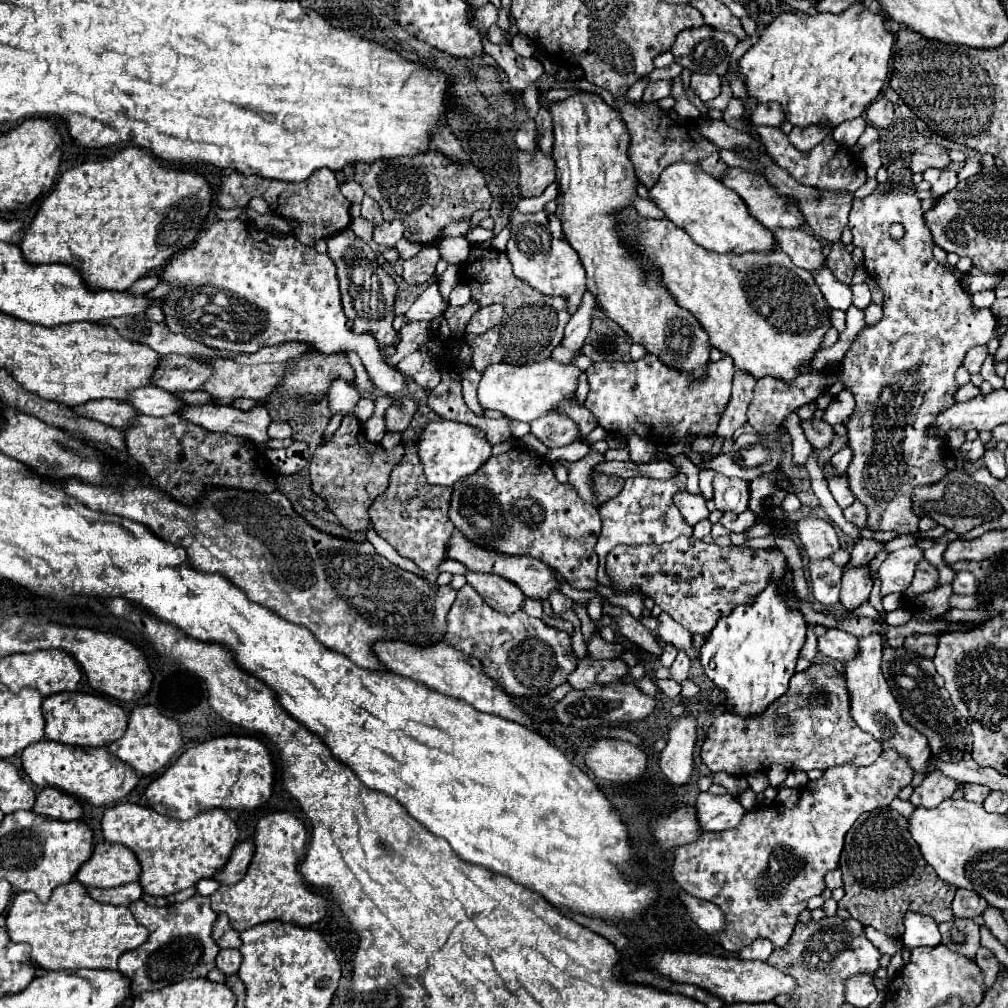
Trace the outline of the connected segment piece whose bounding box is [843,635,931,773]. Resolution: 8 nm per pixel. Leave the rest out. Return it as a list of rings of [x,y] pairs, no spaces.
[[[867,635],[859,639],[859,651],[853,659],[843,661],[845,667],[845,681],[849,691],[849,703],[851,703],[851,715],[857,721],[857,725],[871,733],[875,739],[881,741],[883,749],[897,749],[901,755],[909,759],[909,765],[913,771],[927,773],[927,759],[931,757],[929,745],[925,743],[925,735],[917,733],[913,727],[909,727],[901,719],[899,703],[895,701],[893,693],[889,691],[889,685],[881,673],[881,635]]]

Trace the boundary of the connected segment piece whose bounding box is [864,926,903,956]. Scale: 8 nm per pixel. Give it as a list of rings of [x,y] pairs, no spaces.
[[[864,926],[867,938],[881,951],[882,954],[893,956],[903,948],[903,943],[900,938],[888,936],[877,931],[871,926]]]

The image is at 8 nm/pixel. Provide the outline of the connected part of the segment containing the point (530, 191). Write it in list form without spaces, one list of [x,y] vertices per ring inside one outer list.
[[[535,149],[535,155],[519,151],[519,195],[521,197],[539,197],[555,181],[555,163],[551,155],[543,155],[541,149]]]

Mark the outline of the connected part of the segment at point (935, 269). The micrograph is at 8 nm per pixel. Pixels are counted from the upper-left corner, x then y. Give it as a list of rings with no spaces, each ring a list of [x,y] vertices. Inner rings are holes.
[[[885,191],[873,193],[865,199],[855,199],[849,213],[849,229],[853,231],[853,245],[863,249],[863,265],[867,273],[873,273],[873,279],[883,291],[883,319],[877,325],[865,327],[857,333],[855,341],[841,359],[839,378],[828,374],[825,368],[815,369],[811,363],[805,363],[805,367],[801,367],[801,375],[793,383],[781,383],[781,379],[769,377],[757,379],[753,399],[747,409],[747,423],[759,433],[773,433],[797,407],[815,401],[837,380],[843,381],[843,387],[855,397],[855,411],[849,415],[849,423],[845,423],[849,447],[853,451],[853,459],[847,469],[849,487],[867,507],[869,525],[873,529],[913,533],[917,531],[919,517],[911,513],[911,489],[915,485],[937,483],[947,475],[947,469],[943,467],[945,455],[949,455],[945,443],[939,437],[925,437],[927,427],[943,409],[949,409],[955,403],[955,371],[971,347],[985,345],[997,335],[997,317],[991,313],[991,309],[975,311],[971,295],[961,287],[961,281],[933,259],[933,237],[923,221],[923,209],[917,195]],[[893,223],[901,223],[905,229],[905,235],[899,241],[891,239],[889,235],[889,227]]]

